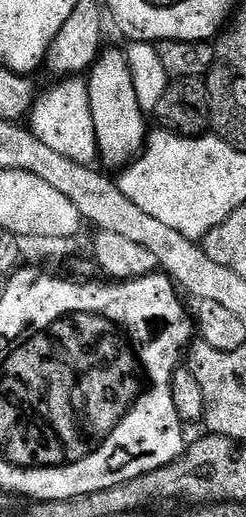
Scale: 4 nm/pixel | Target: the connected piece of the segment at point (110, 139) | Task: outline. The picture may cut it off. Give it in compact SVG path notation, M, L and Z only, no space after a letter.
M107 46L98 56L85 80L88 97L91 98L92 120L95 125L98 155L107 168L121 169L132 162L146 146L148 126L147 112L143 111L136 97L136 85L132 81L132 69L125 50Z

